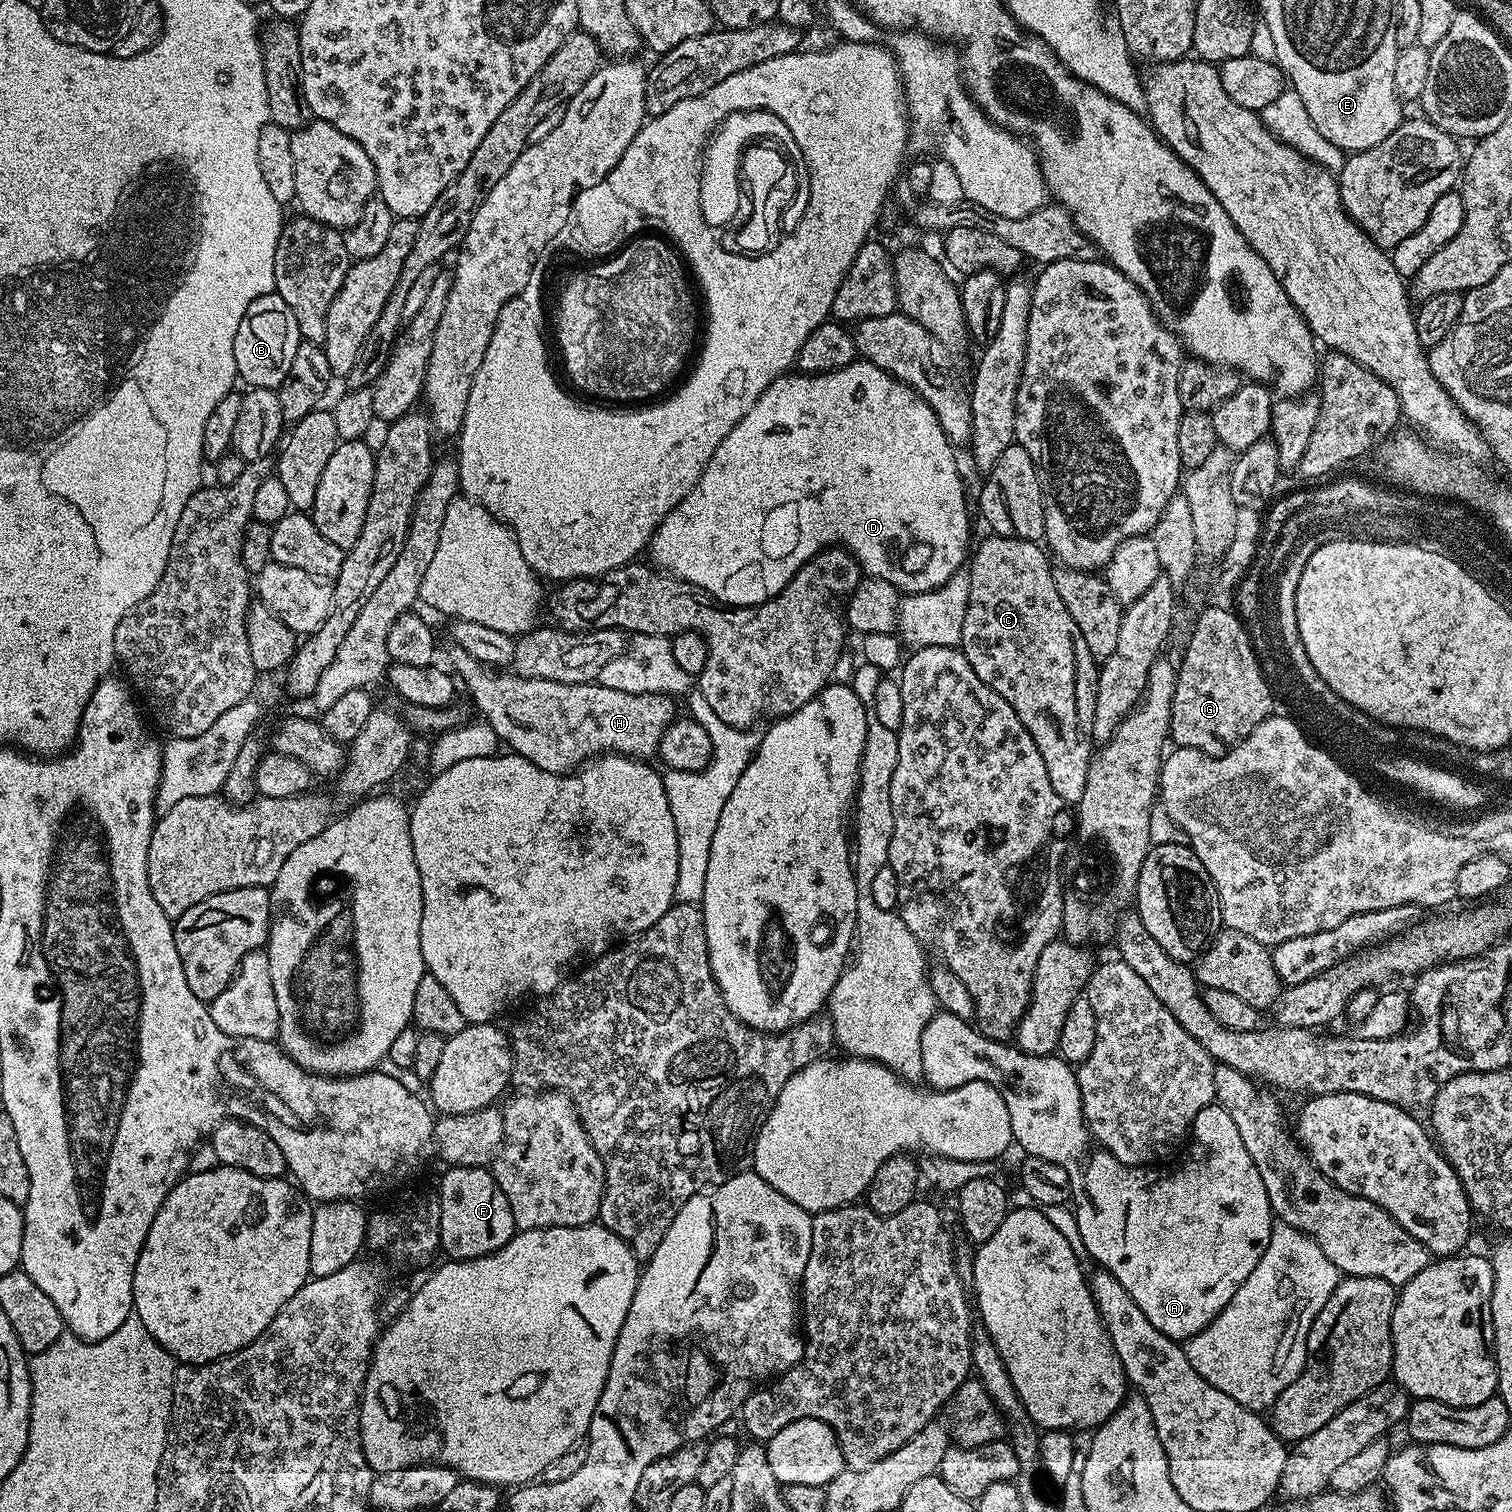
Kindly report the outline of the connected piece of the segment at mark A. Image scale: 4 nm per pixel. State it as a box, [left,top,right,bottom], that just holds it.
[922,1010,1274,1342]

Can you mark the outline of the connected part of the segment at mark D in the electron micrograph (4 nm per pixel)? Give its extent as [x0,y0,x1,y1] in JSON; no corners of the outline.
[651,358,972,606]

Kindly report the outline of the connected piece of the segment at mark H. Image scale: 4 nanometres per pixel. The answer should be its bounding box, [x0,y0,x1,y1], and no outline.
[448,646,677,774]

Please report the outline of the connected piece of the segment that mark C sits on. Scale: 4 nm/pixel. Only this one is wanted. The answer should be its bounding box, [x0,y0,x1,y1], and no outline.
[958,534,1094,806]

